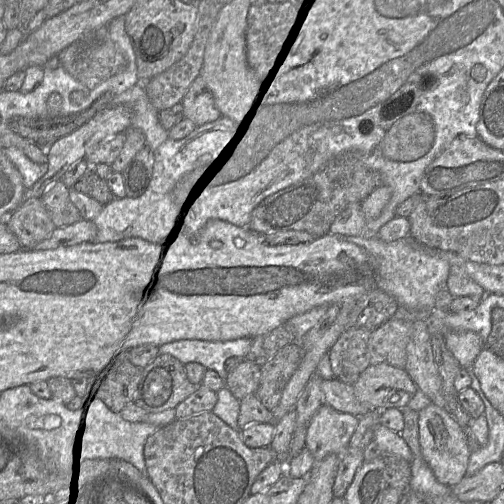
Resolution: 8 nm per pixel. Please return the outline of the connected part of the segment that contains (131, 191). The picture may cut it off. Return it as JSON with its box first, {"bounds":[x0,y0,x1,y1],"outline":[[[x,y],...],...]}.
{"bounds":[122,145,153,198],"outline":[[[147,145],[134,155],[122,172],[125,197],[136,198],[146,190],[152,176],[153,163],[153,151]]]}

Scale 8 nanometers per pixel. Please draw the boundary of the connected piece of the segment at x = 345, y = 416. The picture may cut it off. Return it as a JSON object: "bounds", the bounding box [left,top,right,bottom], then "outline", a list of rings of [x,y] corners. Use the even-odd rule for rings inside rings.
{"bounds":[306,404,359,461],"outline":[[[323,404],[308,423],[306,448],[315,461],[331,454],[341,455],[358,426],[359,417]]]}

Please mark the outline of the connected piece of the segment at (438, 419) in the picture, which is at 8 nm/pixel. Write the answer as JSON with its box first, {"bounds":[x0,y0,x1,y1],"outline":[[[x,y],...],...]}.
{"bounds":[419,403,470,487],"outline":[[[433,403],[419,412],[419,444],[422,456],[437,481],[452,487],[465,476],[470,457],[468,434],[444,409]]]}

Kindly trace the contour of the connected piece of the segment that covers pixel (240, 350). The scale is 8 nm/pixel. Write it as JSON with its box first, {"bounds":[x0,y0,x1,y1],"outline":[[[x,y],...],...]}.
{"bounds":[159,338,253,380],"outline":[[[239,338],[228,341],[178,340],[163,344],[159,354],[175,357],[183,364],[199,363],[216,371],[226,380],[226,361],[231,357],[247,357],[253,338]]]}

